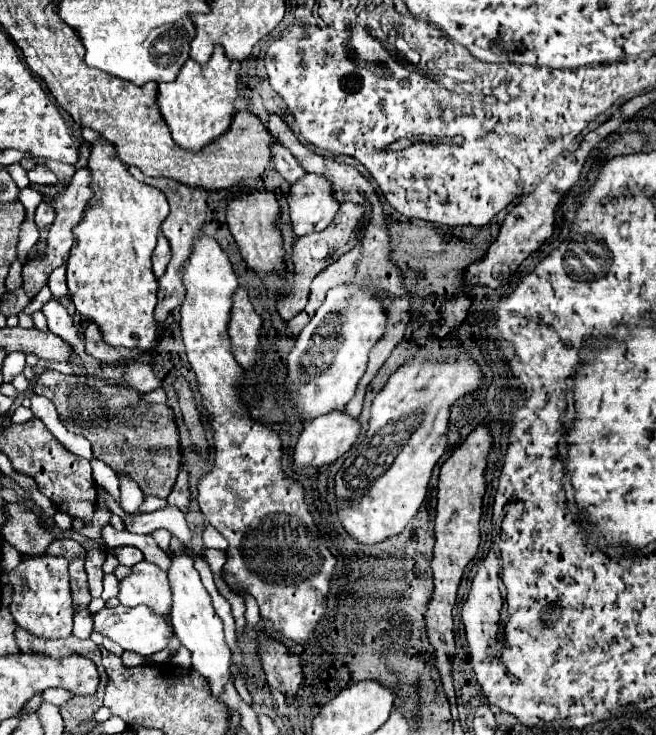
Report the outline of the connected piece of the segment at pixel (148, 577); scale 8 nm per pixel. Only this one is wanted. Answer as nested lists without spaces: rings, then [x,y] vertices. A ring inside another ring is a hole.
[[[141,560],[131,566],[131,574],[119,582],[119,602],[123,606],[147,604],[159,616],[167,616],[171,610],[171,588],[167,584],[167,572],[157,564]]]

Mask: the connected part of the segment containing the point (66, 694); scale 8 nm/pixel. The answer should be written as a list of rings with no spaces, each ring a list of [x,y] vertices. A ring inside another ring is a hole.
[[[49,688],[43,692],[43,700],[51,702],[51,704],[57,704],[57,706],[63,706],[65,700],[69,700],[73,694],[69,690],[63,690],[63,688]]]

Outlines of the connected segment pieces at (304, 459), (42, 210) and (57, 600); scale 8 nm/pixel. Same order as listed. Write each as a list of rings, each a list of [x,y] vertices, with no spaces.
[[[341,412],[319,416],[319,420],[305,424],[293,450],[293,462],[297,466],[327,466],[343,456],[357,436],[357,420],[351,420]]]
[[[41,202],[39,208],[37,208],[37,212],[35,212],[35,224],[37,224],[37,228],[39,230],[45,230],[45,228],[49,228],[49,224],[53,220],[55,220],[55,214],[53,214],[51,206],[45,204],[45,202]]]
[[[21,556],[21,562],[9,574],[1,574],[1,584],[13,588],[11,614],[21,628],[43,638],[67,638],[73,628],[73,602],[69,590],[67,560],[55,556]]]

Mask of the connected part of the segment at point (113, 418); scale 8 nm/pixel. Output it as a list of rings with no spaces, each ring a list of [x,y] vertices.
[[[53,370],[37,378],[33,392],[55,404],[59,418],[71,432],[91,442],[93,454],[99,460],[111,464],[113,470],[127,472],[145,494],[147,484],[153,484],[153,496],[169,496],[179,474],[181,452],[177,424],[167,404],[139,402],[139,392],[131,392],[129,388],[107,388],[107,384],[99,384],[99,380],[91,380],[89,376],[67,376]]]

